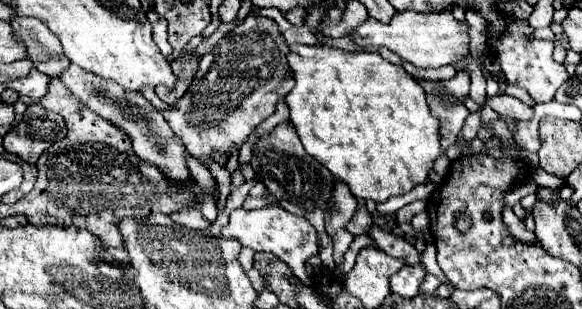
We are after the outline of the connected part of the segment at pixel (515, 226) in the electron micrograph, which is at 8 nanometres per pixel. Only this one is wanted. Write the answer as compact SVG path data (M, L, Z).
M506 206L502 214L504 214L504 224L506 224L508 232L510 232L516 240L526 242L526 244L536 244L536 236L534 236L534 232L530 232L530 230L524 226L524 222L512 212L510 206Z

